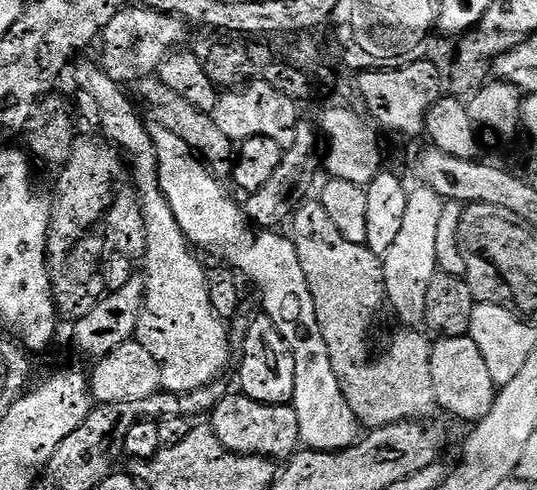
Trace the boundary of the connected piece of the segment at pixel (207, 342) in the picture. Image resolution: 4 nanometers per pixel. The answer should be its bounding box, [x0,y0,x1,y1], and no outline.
[75,63,233,394]

